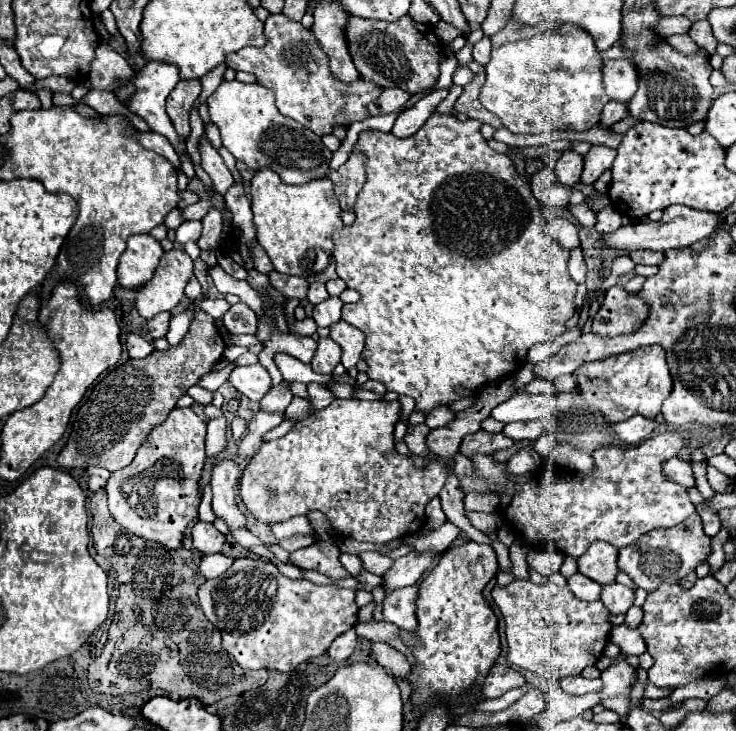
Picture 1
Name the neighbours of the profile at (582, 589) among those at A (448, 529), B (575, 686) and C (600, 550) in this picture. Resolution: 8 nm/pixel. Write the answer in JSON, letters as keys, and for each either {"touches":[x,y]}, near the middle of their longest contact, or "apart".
{"A":"apart","B":"apart","C":{"touches":[590,578]}}

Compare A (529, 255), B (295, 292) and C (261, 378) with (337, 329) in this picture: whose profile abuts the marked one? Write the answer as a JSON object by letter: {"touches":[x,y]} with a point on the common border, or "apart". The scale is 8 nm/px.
{"A":{"touches":[359,330]},"B":"apart","C":"apart"}

